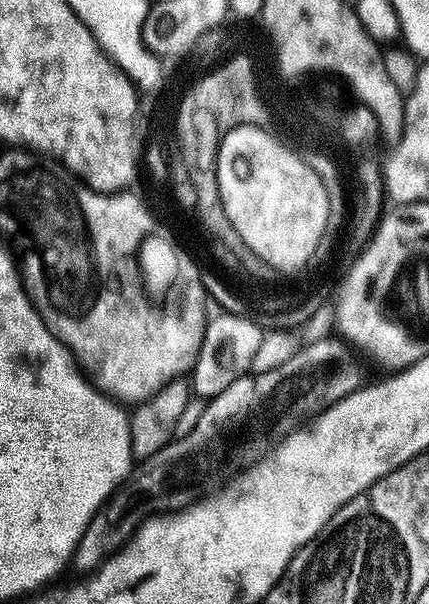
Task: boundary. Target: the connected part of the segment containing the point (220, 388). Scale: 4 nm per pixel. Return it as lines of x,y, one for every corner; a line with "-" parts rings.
218,313
218,316
211,316
206,323
204,335
201,339
201,347
197,353
197,361
190,371
191,390
195,396
202,399
211,399
218,396
244,374
250,371
252,356
256,353
257,348
261,344
265,332
252,321
247,318
236,317
235,315
227,315

